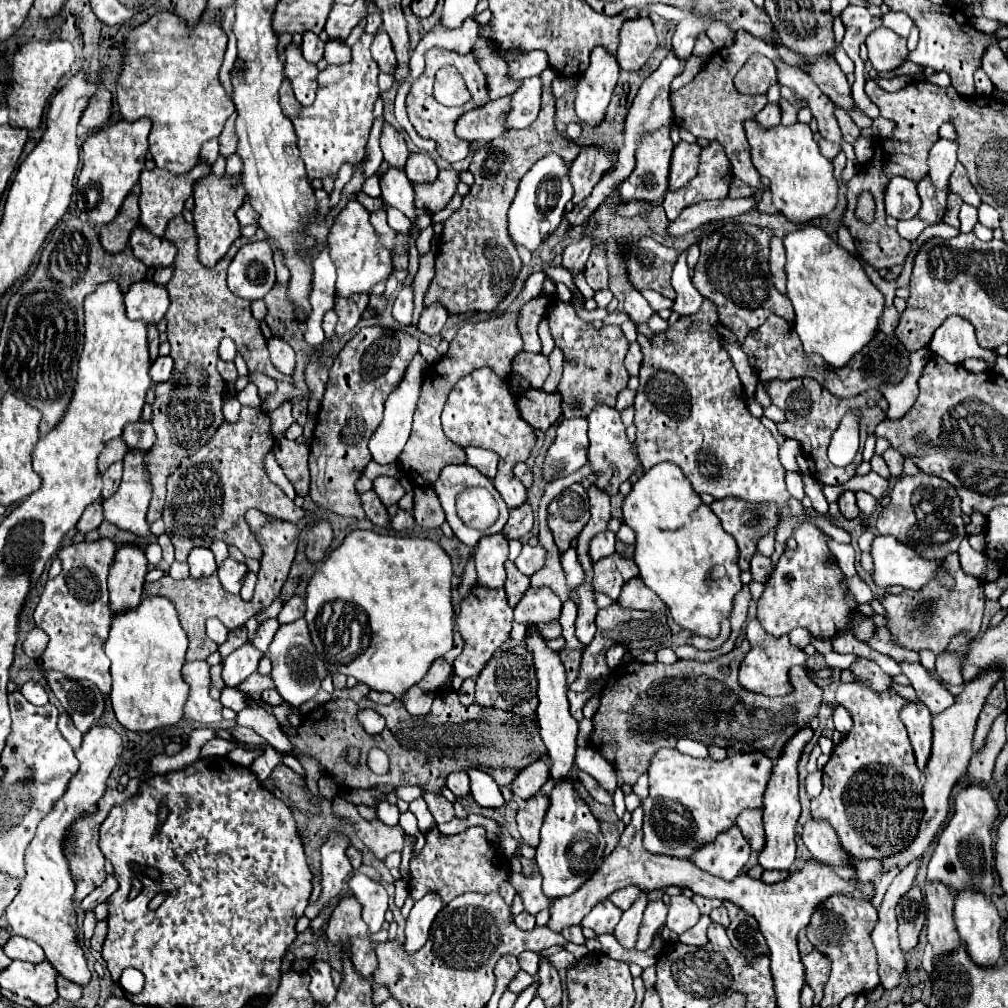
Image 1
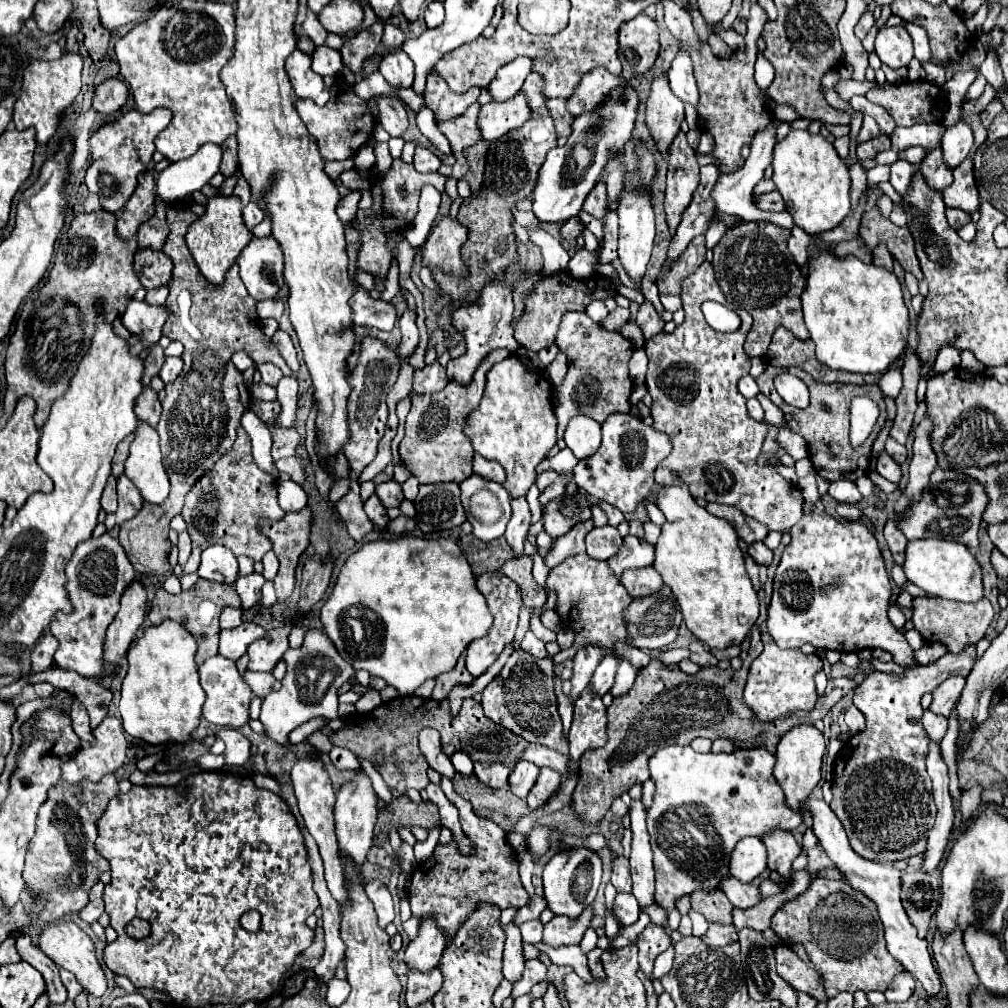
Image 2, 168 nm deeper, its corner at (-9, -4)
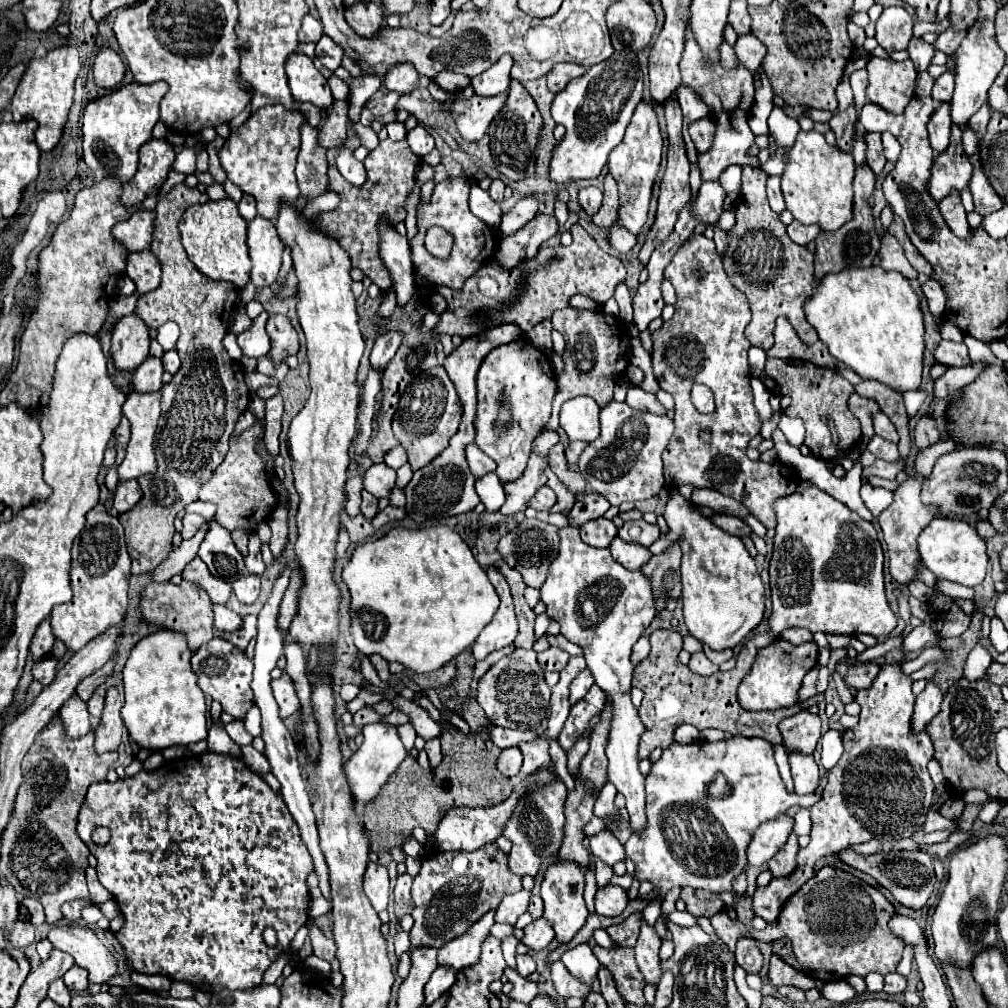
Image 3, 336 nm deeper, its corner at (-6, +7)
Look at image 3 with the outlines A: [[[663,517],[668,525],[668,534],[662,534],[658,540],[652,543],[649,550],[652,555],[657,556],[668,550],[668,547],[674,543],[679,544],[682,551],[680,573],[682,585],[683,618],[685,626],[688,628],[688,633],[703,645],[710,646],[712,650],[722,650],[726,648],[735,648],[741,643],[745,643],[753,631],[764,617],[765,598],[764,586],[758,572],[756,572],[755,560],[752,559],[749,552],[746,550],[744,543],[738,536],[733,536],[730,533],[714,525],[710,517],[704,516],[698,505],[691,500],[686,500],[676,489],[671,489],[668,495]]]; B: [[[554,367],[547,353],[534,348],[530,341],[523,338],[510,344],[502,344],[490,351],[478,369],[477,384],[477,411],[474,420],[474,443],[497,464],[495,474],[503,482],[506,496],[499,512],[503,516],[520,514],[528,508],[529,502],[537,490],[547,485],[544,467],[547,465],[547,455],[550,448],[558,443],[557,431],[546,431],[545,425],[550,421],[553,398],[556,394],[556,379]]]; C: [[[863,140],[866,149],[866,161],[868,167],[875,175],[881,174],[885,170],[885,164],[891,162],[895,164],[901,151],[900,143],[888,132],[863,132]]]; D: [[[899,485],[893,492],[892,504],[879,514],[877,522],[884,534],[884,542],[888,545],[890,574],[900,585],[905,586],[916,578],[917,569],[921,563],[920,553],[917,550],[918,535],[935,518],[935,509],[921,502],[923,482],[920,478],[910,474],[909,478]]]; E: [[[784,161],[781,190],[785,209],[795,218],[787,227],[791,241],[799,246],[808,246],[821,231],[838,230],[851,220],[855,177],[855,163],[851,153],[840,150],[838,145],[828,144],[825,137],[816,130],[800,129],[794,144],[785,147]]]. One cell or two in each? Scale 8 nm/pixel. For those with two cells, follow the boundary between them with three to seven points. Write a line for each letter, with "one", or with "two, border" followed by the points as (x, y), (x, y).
A: one
B: two, border (544, 428), (532, 442), (531, 450), (522, 473), (516, 479), (503, 484)
C: two, border (881, 133), (882, 152), (886, 161)
D: one
E: two, border (795, 219), (804, 224), (817, 223), (821, 230)

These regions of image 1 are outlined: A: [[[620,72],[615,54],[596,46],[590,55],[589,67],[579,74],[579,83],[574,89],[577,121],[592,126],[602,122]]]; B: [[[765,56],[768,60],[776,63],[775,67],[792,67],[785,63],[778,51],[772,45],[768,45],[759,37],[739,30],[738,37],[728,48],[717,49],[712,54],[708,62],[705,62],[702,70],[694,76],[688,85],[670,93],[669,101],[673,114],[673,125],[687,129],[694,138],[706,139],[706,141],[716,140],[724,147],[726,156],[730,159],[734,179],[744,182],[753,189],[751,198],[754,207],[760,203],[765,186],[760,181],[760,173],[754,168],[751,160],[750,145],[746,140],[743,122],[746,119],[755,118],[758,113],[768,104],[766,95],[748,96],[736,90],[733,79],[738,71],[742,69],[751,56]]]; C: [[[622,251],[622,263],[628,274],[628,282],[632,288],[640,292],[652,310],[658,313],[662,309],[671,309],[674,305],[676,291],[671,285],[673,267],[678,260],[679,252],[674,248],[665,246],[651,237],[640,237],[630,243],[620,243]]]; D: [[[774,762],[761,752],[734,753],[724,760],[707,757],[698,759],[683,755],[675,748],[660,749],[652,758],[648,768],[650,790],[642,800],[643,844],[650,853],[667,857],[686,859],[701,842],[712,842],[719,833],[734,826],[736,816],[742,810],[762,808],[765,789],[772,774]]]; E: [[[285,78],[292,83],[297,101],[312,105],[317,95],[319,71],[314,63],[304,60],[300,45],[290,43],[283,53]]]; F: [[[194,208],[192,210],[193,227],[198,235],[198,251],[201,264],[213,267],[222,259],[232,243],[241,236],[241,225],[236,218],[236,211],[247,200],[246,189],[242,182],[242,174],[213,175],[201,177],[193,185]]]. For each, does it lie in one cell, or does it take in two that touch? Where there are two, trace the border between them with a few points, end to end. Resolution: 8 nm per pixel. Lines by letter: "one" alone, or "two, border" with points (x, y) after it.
A: one
B: one
C: two, border (639, 291), (641, 289), (656, 290), (673, 300)
D: one
E: one
F: one

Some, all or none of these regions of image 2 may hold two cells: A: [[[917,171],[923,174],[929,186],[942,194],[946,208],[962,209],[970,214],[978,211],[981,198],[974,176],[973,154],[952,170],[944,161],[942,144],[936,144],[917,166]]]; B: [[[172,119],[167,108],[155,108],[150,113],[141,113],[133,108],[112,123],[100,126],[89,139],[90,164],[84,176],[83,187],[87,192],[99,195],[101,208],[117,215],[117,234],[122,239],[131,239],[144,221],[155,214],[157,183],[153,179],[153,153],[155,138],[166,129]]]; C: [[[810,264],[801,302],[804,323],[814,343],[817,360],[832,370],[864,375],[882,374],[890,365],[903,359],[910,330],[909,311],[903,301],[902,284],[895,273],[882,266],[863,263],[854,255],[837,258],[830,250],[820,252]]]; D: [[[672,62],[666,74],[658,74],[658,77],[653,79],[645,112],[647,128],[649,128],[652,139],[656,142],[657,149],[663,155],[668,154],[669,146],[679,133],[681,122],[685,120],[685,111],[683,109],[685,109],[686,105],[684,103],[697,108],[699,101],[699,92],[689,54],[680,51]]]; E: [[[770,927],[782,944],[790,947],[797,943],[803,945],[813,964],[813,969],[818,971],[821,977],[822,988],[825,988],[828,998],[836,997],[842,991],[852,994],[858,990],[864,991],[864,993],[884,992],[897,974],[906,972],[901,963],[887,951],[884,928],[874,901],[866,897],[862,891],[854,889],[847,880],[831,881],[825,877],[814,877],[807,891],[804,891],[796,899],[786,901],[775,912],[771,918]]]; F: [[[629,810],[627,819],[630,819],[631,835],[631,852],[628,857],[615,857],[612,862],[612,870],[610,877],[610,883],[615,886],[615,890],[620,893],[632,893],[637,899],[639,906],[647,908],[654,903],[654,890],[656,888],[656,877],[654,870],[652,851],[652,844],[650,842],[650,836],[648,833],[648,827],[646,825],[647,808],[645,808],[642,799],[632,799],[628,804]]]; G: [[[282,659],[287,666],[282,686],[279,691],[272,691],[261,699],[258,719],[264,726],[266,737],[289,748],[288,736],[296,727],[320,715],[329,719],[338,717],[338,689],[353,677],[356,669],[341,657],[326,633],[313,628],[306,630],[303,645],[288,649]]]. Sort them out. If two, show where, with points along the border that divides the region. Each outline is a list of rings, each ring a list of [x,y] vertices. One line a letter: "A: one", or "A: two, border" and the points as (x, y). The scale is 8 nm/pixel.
A: two, border (952, 170), (952, 180), (941, 192)
B: two, border (151, 168), (148, 167), (137, 177), (137, 184), (132, 194), (117, 214)
C: one
D: two, border (666, 74), (670, 90), (684, 102)
E: one
F: two, border (628, 859), (630, 876), (632, 892)
G: one

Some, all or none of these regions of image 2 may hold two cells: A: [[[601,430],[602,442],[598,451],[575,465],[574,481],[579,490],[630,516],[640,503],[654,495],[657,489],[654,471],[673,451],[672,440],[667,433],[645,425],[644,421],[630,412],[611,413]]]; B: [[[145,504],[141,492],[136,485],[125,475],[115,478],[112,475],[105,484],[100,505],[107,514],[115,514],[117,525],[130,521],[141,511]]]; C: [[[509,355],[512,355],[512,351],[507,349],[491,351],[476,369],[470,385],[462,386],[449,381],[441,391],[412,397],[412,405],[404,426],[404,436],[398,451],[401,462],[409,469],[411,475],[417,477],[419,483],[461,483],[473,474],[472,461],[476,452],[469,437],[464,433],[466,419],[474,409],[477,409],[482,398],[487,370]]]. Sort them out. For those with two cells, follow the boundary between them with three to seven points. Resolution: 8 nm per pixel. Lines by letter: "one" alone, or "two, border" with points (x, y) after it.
A: one
B: two, border (117, 478), (117, 508), (114, 513)
C: one

